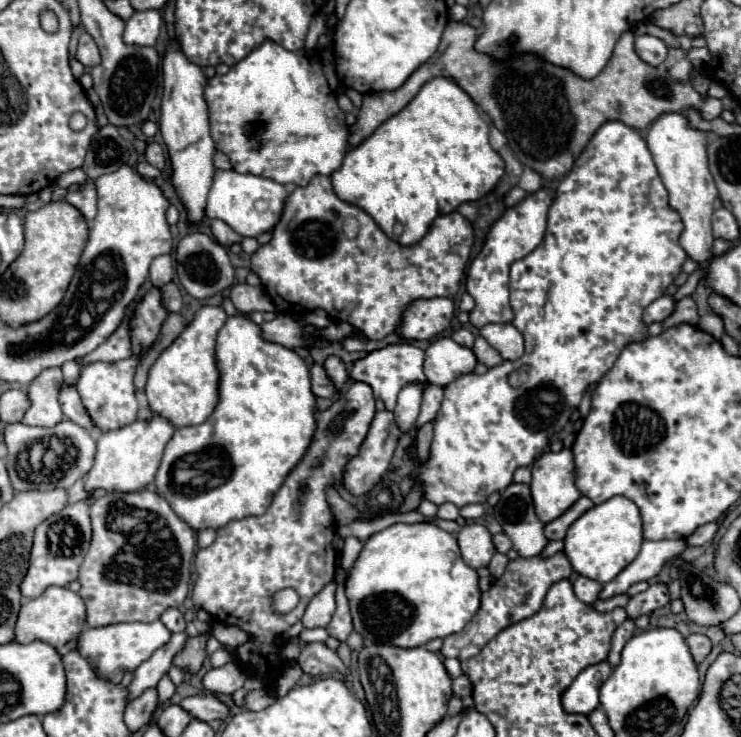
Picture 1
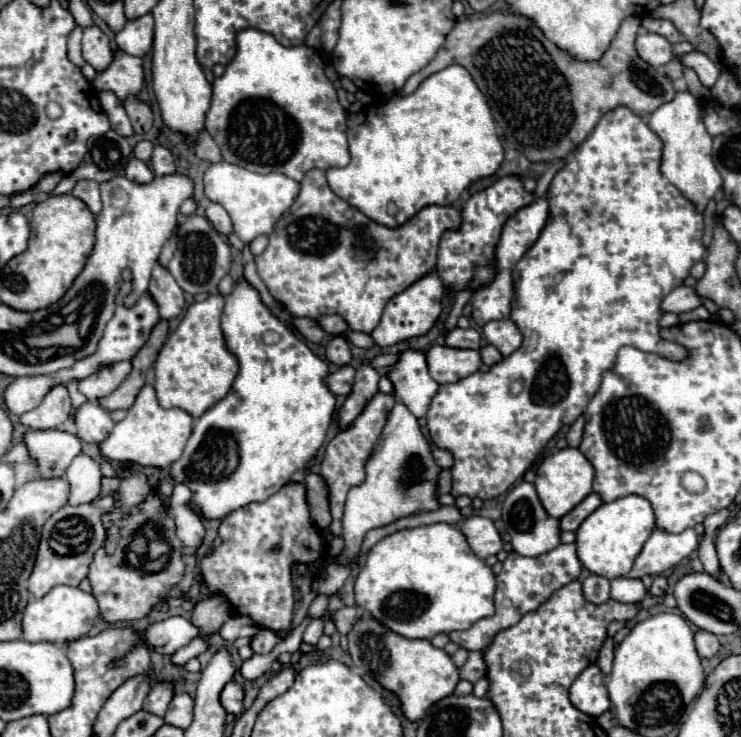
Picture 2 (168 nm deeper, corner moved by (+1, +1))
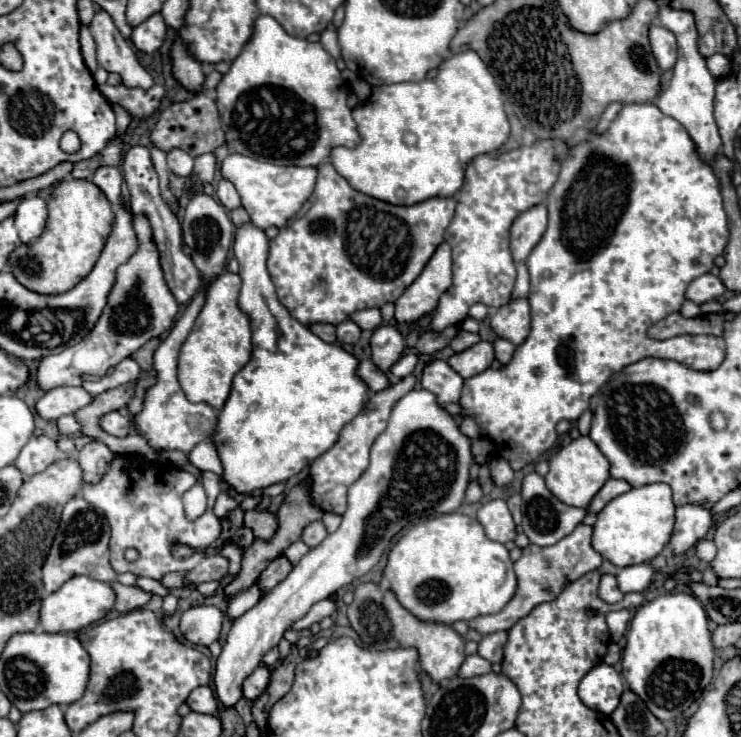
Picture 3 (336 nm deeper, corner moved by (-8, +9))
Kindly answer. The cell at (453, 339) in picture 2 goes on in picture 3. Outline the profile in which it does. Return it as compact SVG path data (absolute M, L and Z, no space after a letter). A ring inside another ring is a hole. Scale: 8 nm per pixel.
M460 330L458 336L450 342L450 348L452 348L454 352L464 352L466 348L470 348L470 346L474 346L474 344L478 344L478 342L480 342L480 336L478 336L478 334L470 334L470 332L466 332L466 330Z

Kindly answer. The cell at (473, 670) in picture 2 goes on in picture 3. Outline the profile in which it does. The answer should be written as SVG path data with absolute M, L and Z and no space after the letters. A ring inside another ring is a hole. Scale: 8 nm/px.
M504 630L486 634L486 636L480 640L478 654L484 656L486 660L490 660L490 662L502 662L502 654L504 654L504 644L506 644L506 640L508 640L508 632L504 632Z

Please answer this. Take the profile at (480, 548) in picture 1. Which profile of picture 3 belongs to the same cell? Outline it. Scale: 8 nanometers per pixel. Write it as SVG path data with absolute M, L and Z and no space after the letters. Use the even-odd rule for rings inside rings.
M488 500L480 506L478 510L478 516L480 524L484 526L486 530L486 536L490 540L496 540L496 542L502 542L506 544L508 540L514 540L516 538L516 524L512 520L512 514L506 506L506 500Z

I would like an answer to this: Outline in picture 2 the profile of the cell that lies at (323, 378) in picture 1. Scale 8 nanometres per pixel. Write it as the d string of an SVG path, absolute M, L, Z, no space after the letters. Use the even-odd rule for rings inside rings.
M343 366L335 372L331 372L327 378L325 378L325 384L327 388L337 394L337 396L347 396L351 392L351 384L353 384L353 376L355 376L355 368L351 366Z

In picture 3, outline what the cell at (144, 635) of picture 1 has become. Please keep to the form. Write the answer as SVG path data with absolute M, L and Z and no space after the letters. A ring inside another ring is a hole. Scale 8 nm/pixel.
M194 606L182 614L180 630L184 636L202 646L210 646L214 640L220 638L224 622L224 612L220 612L216 606Z

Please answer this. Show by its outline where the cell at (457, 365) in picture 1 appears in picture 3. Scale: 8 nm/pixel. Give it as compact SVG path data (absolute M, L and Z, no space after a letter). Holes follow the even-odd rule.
M480 340L470 350L464 350L462 354L454 354L448 360L448 364L458 374L462 374L462 378L472 378L472 376L484 372L486 368L490 368L492 360L494 360L494 346L490 342Z

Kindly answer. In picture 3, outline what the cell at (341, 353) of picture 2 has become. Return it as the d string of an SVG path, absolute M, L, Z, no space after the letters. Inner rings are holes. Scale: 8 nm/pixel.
M344 320L342 324L336 326L336 336L338 336L338 342L342 344L356 344L360 338L360 328L352 320Z

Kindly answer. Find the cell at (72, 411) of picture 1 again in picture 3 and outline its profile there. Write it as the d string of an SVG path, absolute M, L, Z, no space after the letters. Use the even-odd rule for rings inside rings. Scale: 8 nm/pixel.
M110 412L110 414L102 416L102 422L100 422L100 426L102 426L102 428L108 432L108 434L112 434L112 436L118 436L118 438L124 438L124 436L128 436L128 434L130 434L128 418L120 416L118 412Z

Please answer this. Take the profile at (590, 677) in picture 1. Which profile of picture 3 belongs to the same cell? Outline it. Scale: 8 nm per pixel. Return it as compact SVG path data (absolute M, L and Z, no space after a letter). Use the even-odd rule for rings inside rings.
M602 662L594 666L594 670L586 674L586 678L582 678L578 686L578 696L588 708L608 716L616 710L622 690L624 686L620 674L612 666Z

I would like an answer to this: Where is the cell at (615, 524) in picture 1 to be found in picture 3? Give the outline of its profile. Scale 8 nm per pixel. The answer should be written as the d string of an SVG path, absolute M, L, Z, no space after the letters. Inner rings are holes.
M656 482L632 488L630 492L610 500L604 506L604 510L598 514L598 520L594 524L592 546L606 560L610 560L620 568L632 564L644 564L656 558L670 542L676 518L674 512L676 506L672 502L672 488L668 484Z

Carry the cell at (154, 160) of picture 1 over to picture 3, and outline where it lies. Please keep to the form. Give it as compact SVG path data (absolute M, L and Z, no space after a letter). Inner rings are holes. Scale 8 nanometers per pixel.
M170 150L168 152L168 168L176 176L188 178L192 174L192 166L194 166L194 158L190 158L190 154L186 154L184 150Z

